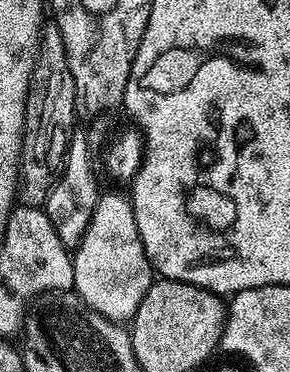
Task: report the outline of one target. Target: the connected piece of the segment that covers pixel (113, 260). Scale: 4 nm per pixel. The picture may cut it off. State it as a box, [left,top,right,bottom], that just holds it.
[73,191,153,322]

